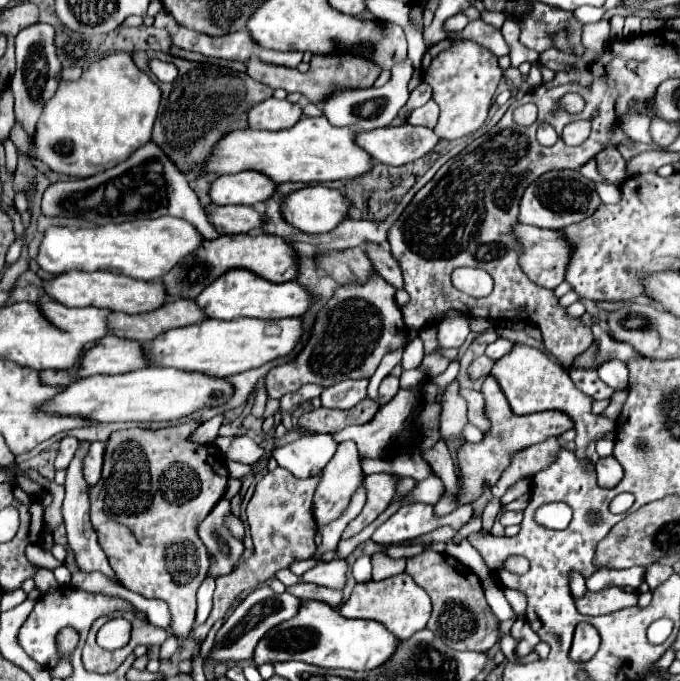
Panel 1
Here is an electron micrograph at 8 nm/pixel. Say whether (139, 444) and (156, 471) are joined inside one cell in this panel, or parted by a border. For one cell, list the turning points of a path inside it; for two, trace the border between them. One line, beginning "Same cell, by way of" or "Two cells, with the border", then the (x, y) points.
Same cell, by way of (149, 455)

